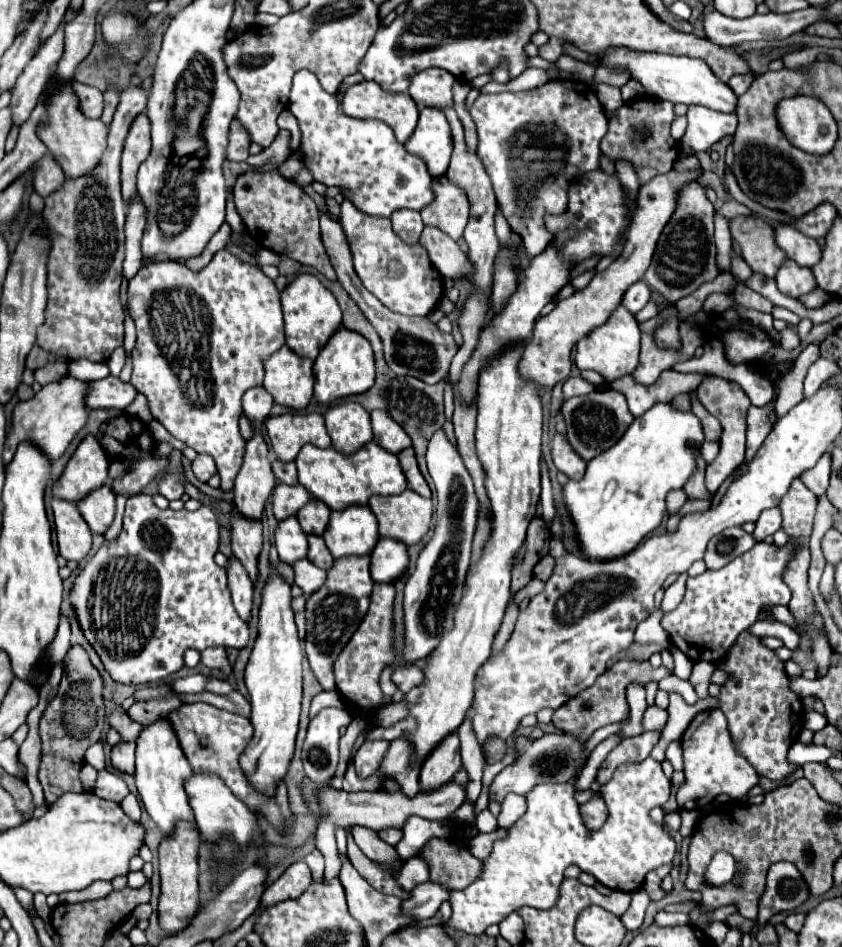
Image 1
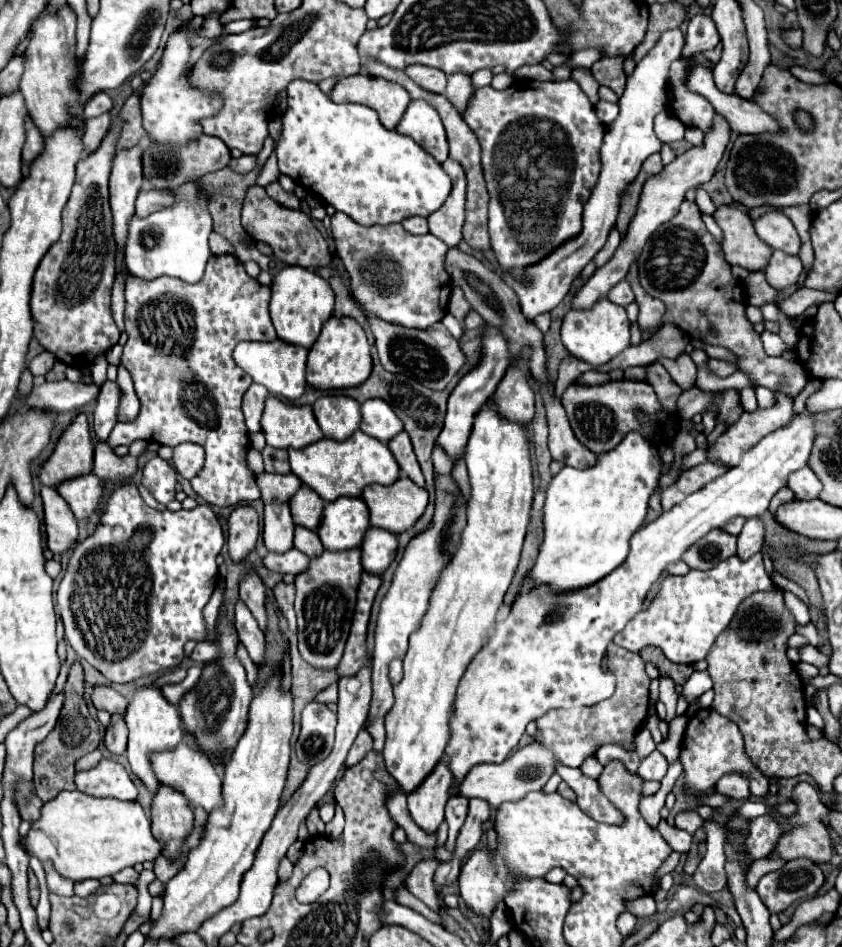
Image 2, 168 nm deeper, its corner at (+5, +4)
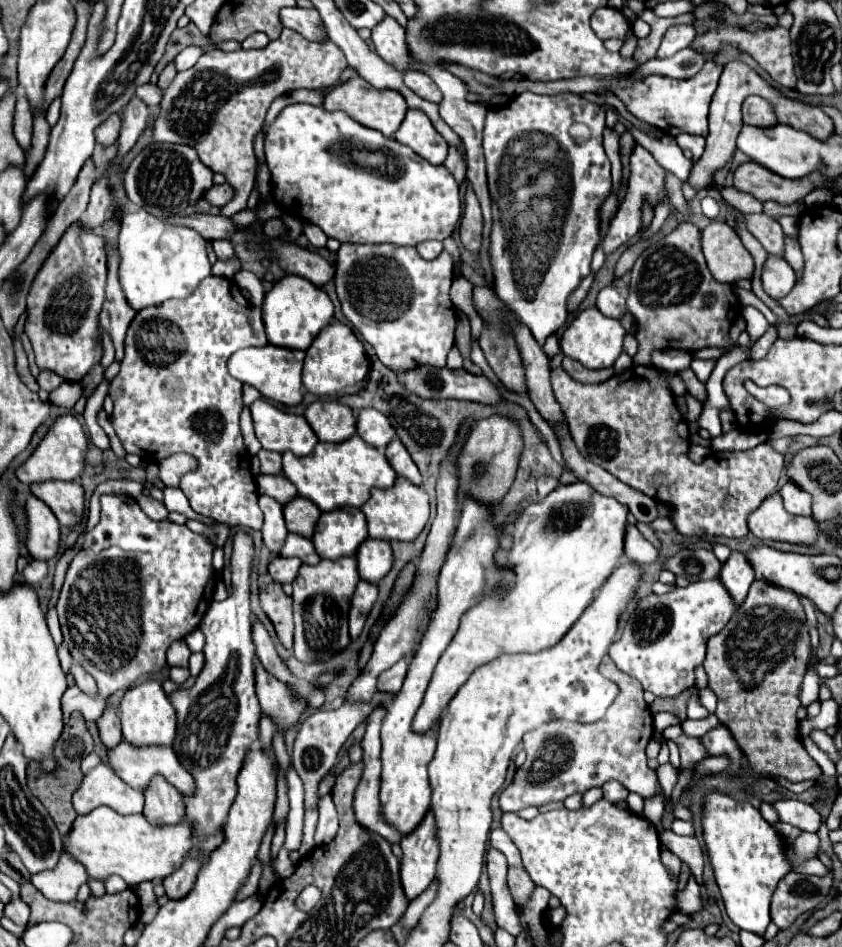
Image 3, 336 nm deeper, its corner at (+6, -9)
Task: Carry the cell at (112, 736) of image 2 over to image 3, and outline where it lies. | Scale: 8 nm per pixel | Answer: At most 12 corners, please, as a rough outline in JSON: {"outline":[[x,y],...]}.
{"outline":[[106,707],[96,721],[102,743],[112,749],[122,741],[120,715]]}

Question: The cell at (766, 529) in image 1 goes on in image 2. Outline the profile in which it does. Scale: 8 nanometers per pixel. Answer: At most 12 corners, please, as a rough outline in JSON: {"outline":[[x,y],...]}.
{"outline":[[749,518],[739,534],[737,556],[747,560],[765,540],[761,518]]}

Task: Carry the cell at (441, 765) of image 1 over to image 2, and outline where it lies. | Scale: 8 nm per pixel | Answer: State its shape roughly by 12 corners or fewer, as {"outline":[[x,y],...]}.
{"outline":[[445,756],[407,794],[411,818],[427,832],[443,822],[453,772]]}

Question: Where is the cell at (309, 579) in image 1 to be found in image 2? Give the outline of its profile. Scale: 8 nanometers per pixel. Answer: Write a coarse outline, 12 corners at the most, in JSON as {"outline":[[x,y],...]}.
{"outline":[[297,548],[269,552],[263,562],[273,572],[293,574],[309,568],[309,558]]}

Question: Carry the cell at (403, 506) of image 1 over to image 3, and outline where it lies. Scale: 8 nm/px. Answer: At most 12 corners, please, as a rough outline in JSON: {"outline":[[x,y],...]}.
{"outline":[[404,477],[362,505],[368,535],[412,541],[430,515],[428,493]]}

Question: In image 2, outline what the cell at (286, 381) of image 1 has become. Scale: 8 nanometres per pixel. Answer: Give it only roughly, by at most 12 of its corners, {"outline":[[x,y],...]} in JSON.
{"outline":[[239,342],[233,358],[271,394],[305,392],[307,350]]}

